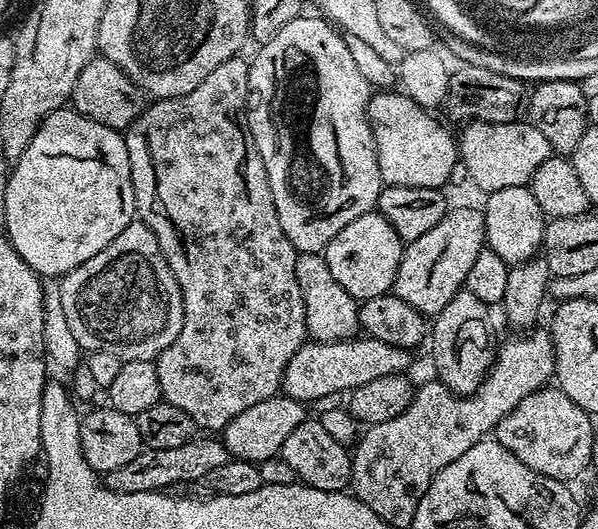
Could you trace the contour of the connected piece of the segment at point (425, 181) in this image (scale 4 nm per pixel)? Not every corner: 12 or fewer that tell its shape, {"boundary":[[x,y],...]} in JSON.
{"boundary":[[402,91],[367,118],[384,186],[442,190],[456,134]]}

